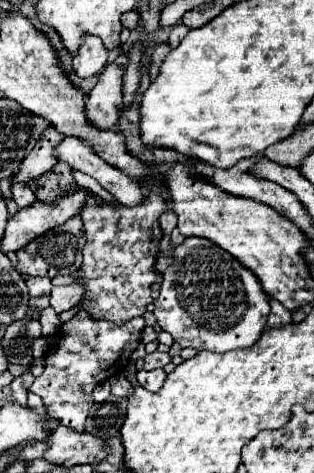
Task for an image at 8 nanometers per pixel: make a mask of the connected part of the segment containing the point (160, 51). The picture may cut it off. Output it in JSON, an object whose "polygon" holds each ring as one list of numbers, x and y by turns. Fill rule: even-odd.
{"polygon":[[159,43,157,47,155,47,155,51,153,51,153,57,151,57,151,69,149,69,149,73,151,73,151,79,155,79,157,75,159,75,159,69,161,69,161,63,163,63,163,59,167,57,167,53,169,53,171,49,169,49,169,45,167,43]]}

